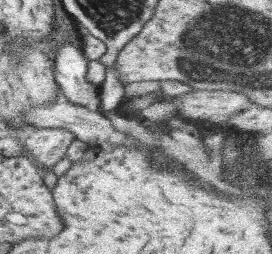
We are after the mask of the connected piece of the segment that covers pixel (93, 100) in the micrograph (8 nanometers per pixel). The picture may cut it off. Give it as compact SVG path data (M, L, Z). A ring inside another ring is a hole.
M62 42L58 46L56 58L53 62L53 74L59 86L60 93L64 94L72 104L86 107L92 111L99 110L99 89L93 88L87 79L89 60L79 51L72 42Z

